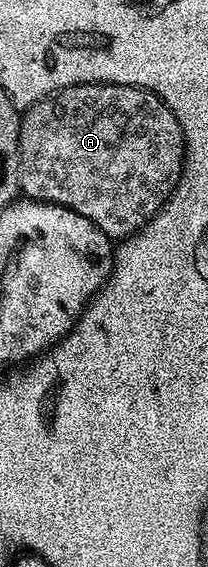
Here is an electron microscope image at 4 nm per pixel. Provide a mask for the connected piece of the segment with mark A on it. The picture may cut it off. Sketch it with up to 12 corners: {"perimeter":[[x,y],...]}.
{"perimeter":[[73,85],[18,127],[20,189],[112,239],[182,177],[186,136],[135,85]]}

